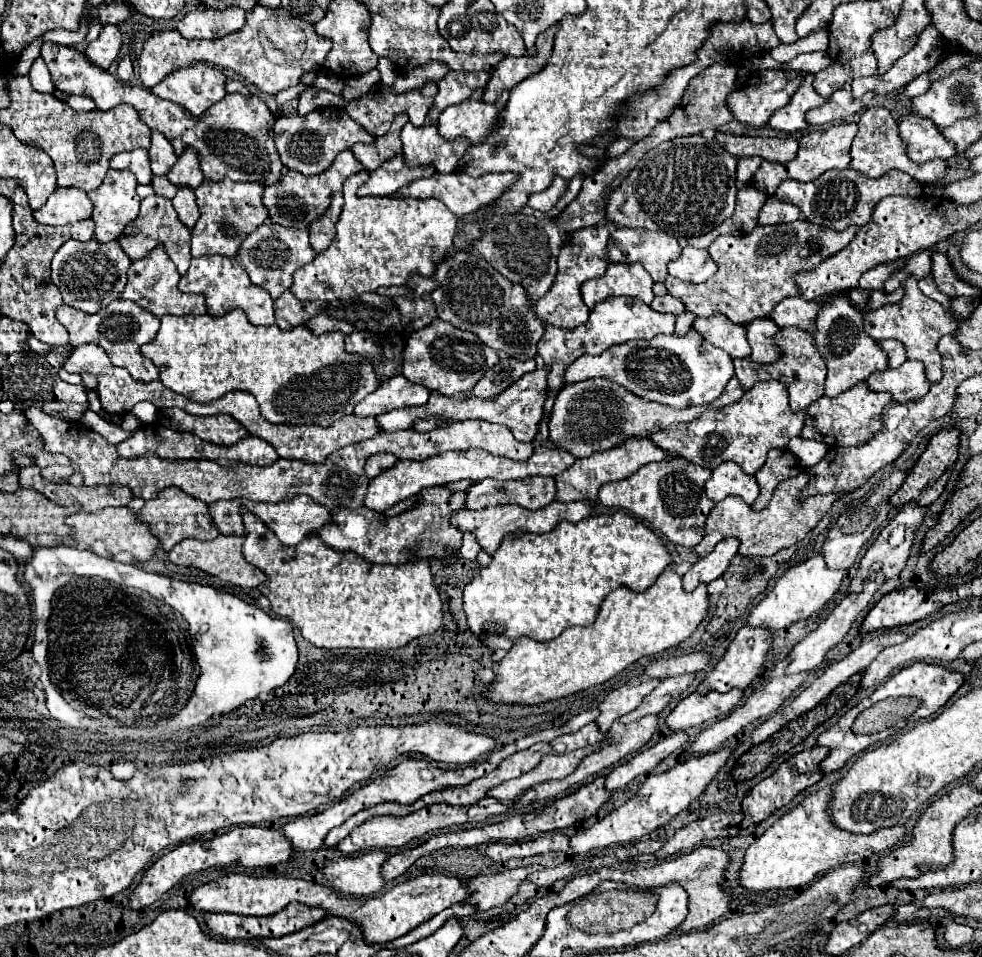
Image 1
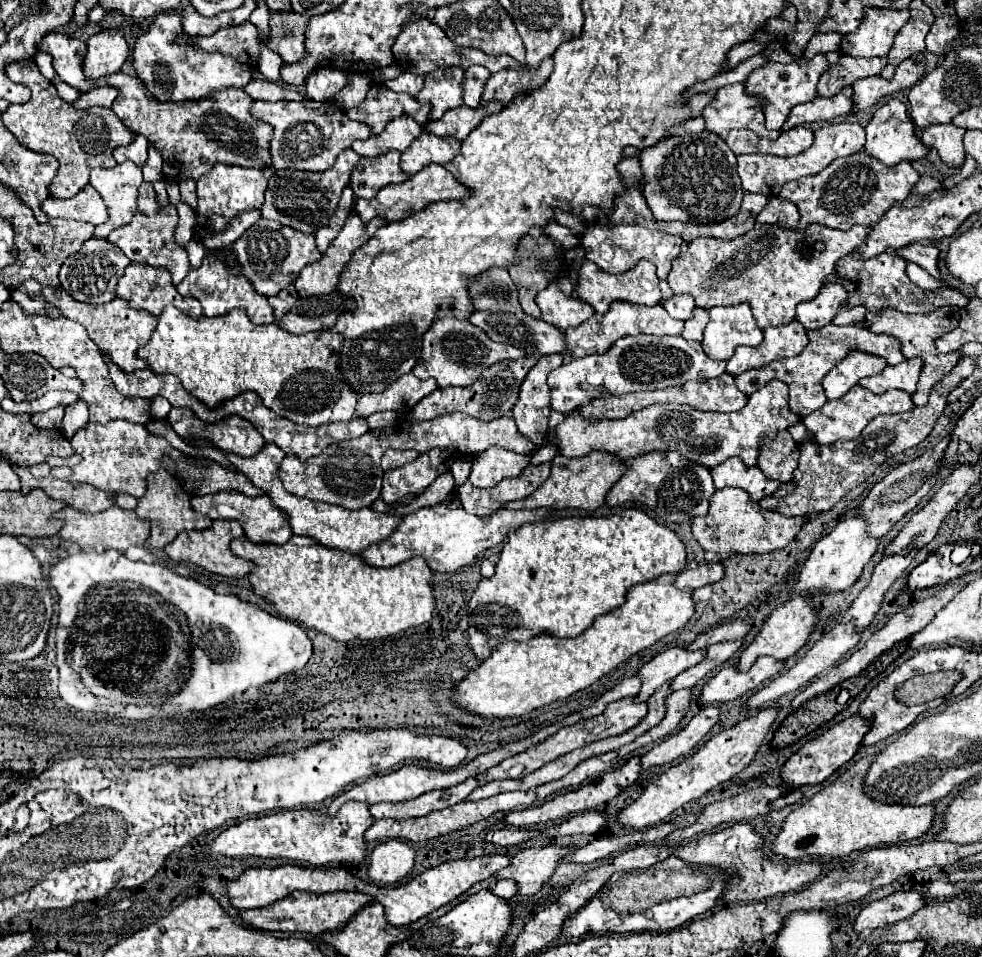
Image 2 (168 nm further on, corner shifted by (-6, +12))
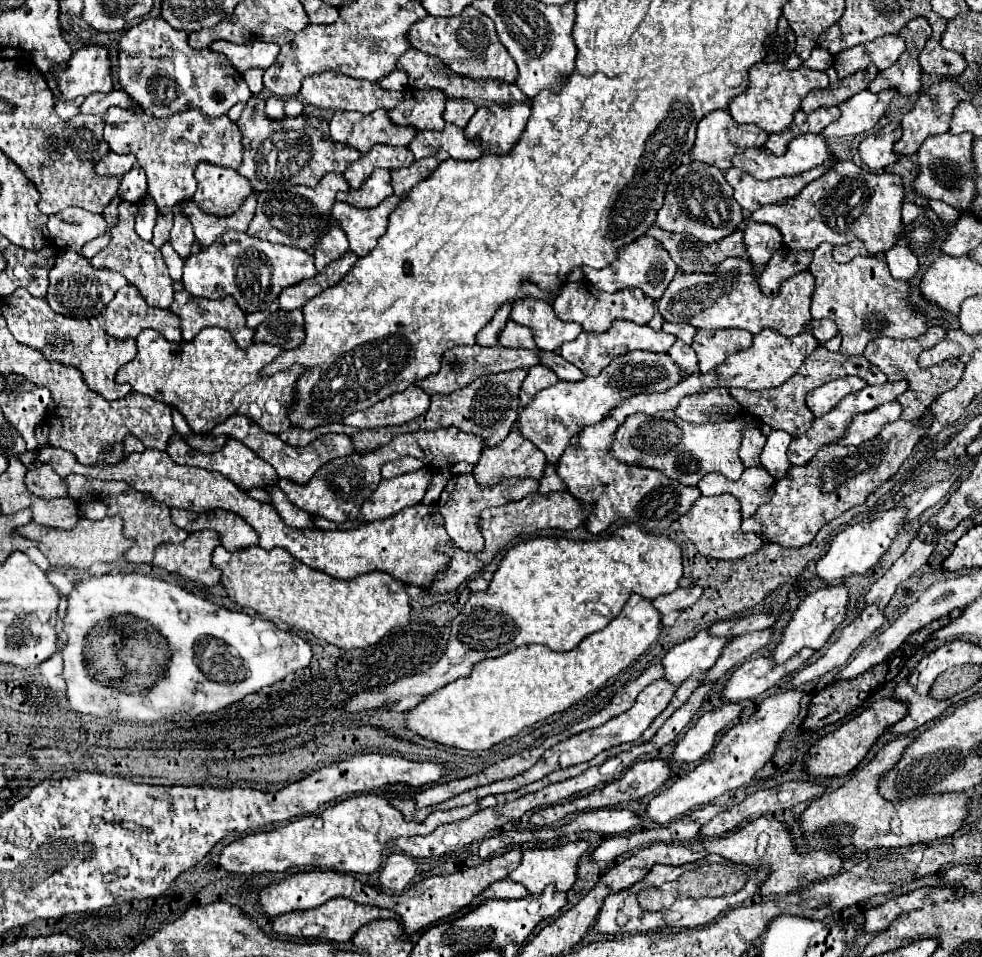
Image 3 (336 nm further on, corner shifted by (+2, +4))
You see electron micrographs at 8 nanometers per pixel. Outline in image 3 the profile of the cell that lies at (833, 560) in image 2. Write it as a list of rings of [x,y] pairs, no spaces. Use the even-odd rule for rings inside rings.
[[[889,509],[889,511],[877,513],[873,519],[855,523],[843,531],[835,533],[831,537],[829,551],[817,561],[817,577],[821,581],[825,581],[827,585],[835,585],[845,577],[867,573],[879,561],[879,557],[889,549],[891,539],[897,535],[903,517],[905,517],[905,509]]]

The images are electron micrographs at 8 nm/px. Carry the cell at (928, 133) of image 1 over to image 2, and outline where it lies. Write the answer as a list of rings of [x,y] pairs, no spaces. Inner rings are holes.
[[[953,123],[931,125],[923,131],[921,141],[925,147],[937,149],[937,153],[945,165],[963,167],[963,163],[965,163],[963,135],[965,135],[965,131]]]

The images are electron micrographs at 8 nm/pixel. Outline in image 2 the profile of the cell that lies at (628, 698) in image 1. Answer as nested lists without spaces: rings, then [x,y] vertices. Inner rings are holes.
[[[685,645],[673,647],[673,649],[667,649],[663,653],[659,653],[655,659],[645,663],[643,669],[637,673],[641,677],[641,681],[643,681],[641,691],[637,693],[637,701],[649,699],[663,683],[677,677],[677,673],[701,663],[705,653],[707,653],[705,647],[693,651],[693,649],[685,647]]]

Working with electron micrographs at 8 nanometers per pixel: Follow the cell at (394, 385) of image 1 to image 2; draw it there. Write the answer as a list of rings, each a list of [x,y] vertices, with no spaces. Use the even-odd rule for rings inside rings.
[[[413,373],[403,375],[399,381],[391,383],[383,393],[369,393],[357,401],[357,417],[369,417],[377,411],[411,411],[423,397],[437,389],[433,379],[417,379]]]

